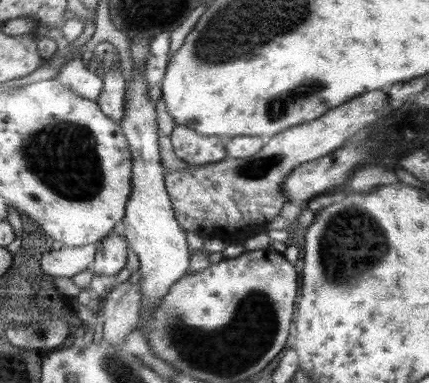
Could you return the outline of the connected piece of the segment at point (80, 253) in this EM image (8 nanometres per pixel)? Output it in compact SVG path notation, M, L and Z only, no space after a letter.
M96 243L84 247L56 246L42 256L42 272L54 277L71 278L92 266L97 250Z

